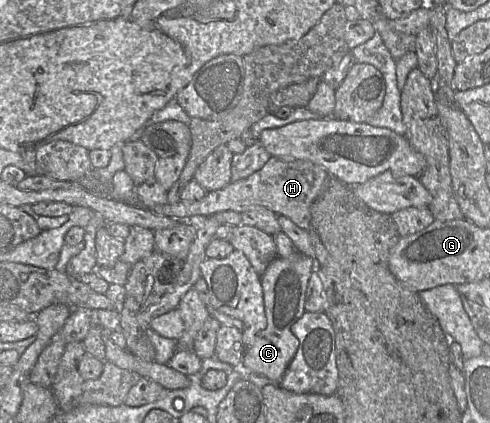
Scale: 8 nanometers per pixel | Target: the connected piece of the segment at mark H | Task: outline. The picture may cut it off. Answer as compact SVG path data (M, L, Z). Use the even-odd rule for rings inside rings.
M271 156L266 164L249 177L230 182L226 187L207 192L198 201L183 201L175 204L164 204L152 207L154 213L176 217L180 221L196 221L218 212L233 210L244 212L250 209L265 207L277 215L288 217L300 228L310 230L311 212L313 202L322 194L331 175L322 166L309 160L285 160Z

